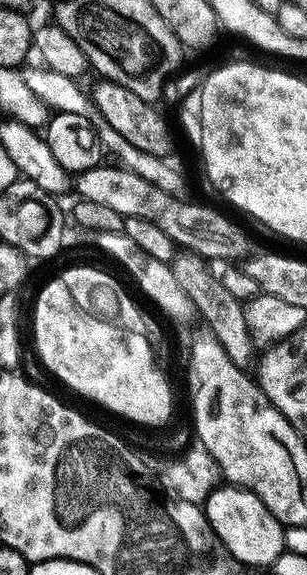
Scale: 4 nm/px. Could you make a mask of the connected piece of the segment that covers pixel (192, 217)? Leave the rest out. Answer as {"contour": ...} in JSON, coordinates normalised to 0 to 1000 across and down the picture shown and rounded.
{"contour":[[[336,282],[313,292],[251,301],[235,327],[251,339],[287,351],[329,351],[378,365],[401,379],[469,379],[482,386],[508,386],[534,407],[567,417],[583,433],[635,438],[674,454],[691,449],[743,449],[775,456],[818,443],[814,410],[762,383],[746,383],[723,369],[681,362],[671,355],[625,355],[537,336],[524,318],[459,306],[436,292],[391,292],[368,283]]]}

